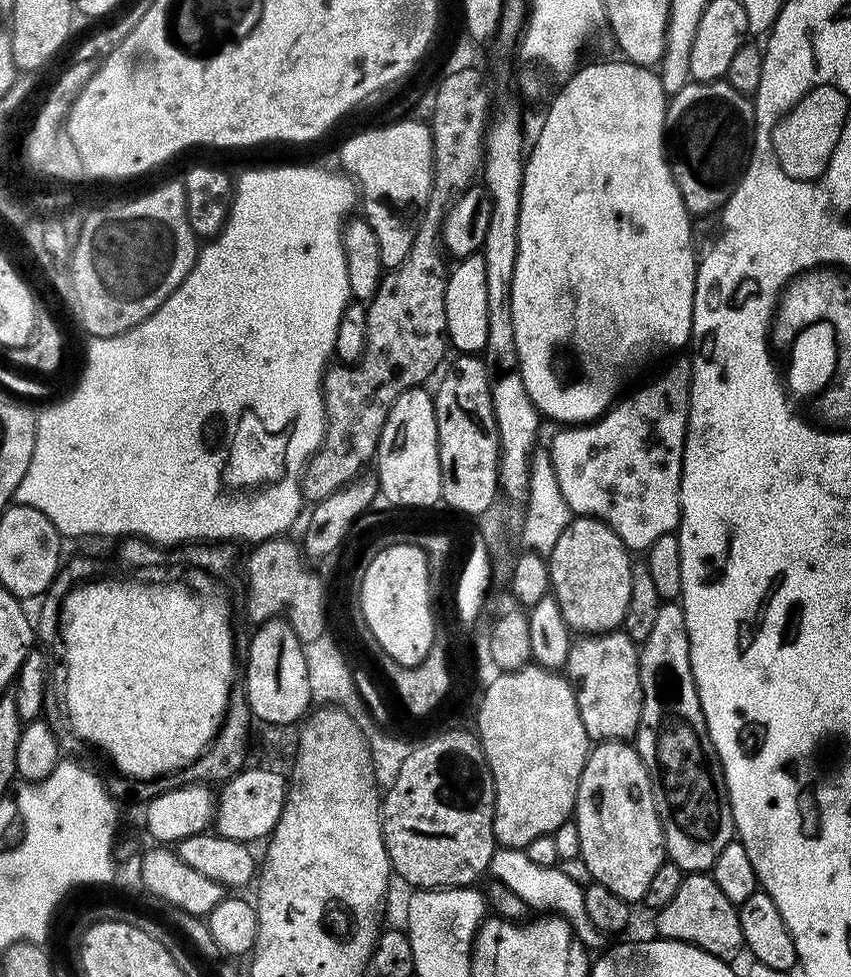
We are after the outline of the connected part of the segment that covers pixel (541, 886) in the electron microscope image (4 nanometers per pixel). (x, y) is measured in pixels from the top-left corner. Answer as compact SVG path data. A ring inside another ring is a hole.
M500 848L492 855L491 875L510 890L525 900L529 909L551 910L555 915L564 917L577 940L589 950L605 947L606 933L598 930L594 922L590 922L590 914L586 914L586 898L584 888L572 876L567 876L560 868L547 868L528 857L527 851L518 848Z

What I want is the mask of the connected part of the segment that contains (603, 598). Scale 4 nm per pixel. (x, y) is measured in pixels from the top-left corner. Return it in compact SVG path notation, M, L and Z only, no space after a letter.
M576 516L568 521L566 530L558 534L558 542L554 542L552 551L547 553L548 582L550 595L558 602L558 610L562 610L562 618L576 634L599 634L615 632L626 618L626 606L630 602L630 578L632 577L632 561L630 550L614 534L609 524L604 524L594 516Z

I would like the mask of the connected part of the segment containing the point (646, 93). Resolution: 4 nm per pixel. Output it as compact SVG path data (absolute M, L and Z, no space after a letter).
M616 60L609 64L577 67L563 81L564 89L553 98L544 116L544 125L536 136L536 145L533 148L531 145L524 162L522 206L518 214L518 258L514 262L512 283L514 346L518 346L518 362L522 382L526 382L526 394L530 394L541 417L548 419L549 416L560 426L591 424L616 403L627 372L634 371L651 356L687 349L692 339L698 256L692 253L693 221L682 202L682 194L674 182L666 155L664 119L668 113L668 100L659 75L651 67Z

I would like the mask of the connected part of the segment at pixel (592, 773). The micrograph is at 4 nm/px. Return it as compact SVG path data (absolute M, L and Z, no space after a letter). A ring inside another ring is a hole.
M602 740L589 751L588 761L578 782L574 819L578 826L580 860L591 879L629 902L643 901L646 889L658 866L666 862L664 826L660 818L658 796L648 768L631 743L623 740Z

